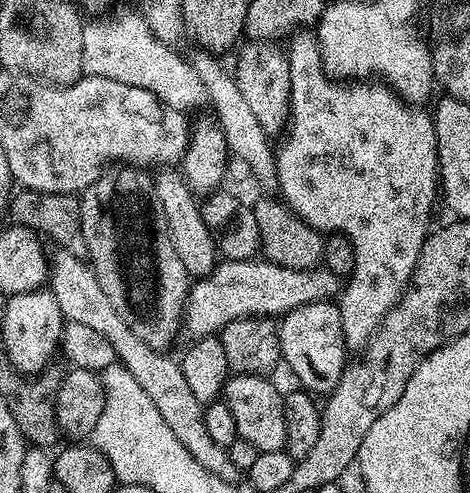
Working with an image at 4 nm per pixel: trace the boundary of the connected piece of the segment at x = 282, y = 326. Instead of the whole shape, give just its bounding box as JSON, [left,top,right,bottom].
[278,300,349,394]

